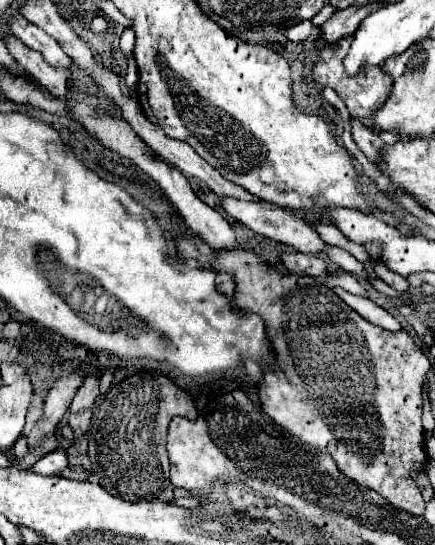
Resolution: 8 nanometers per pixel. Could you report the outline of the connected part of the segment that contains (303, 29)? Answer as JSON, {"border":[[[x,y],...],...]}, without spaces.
{"border":[[[300,21],[298,25],[294,25],[294,27],[290,27],[290,29],[286,31],[286,37],[288,37],[290,41],[306,41],[306,39],[310,37],[312,29],[314,29],[312,21]]]}

